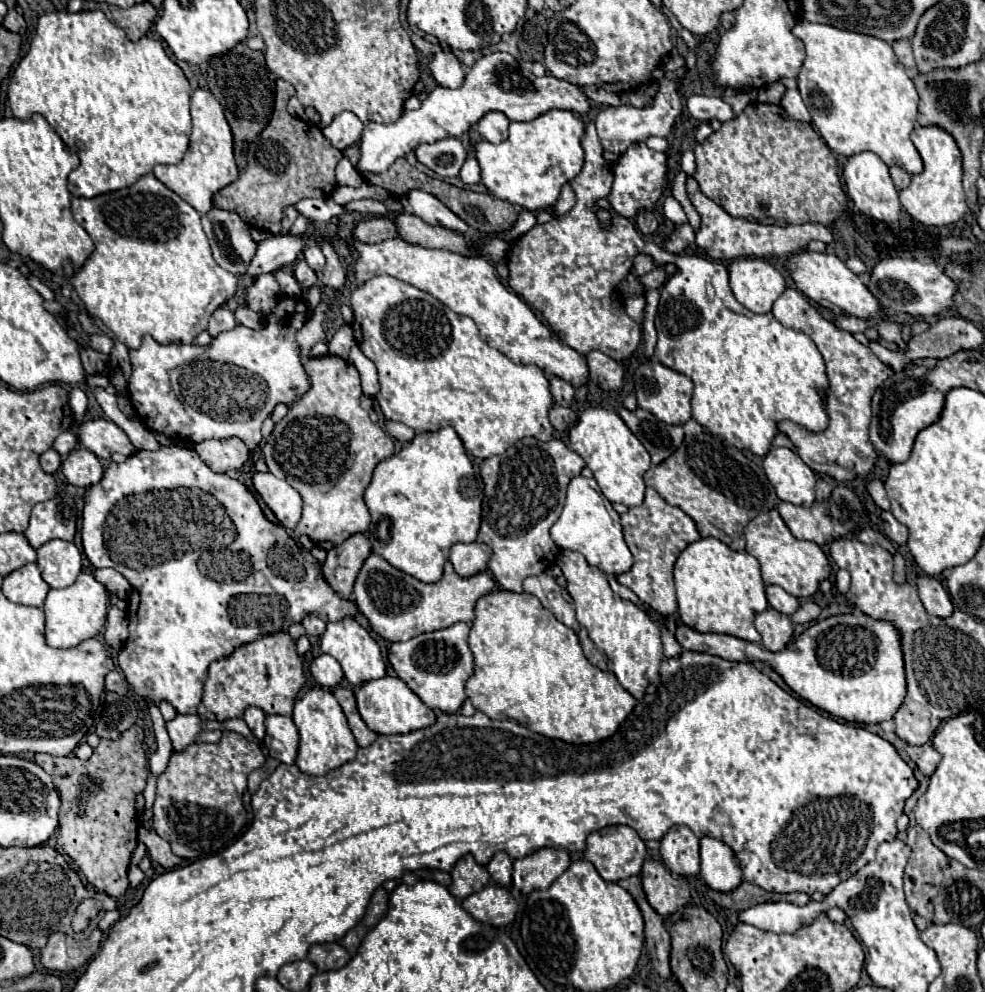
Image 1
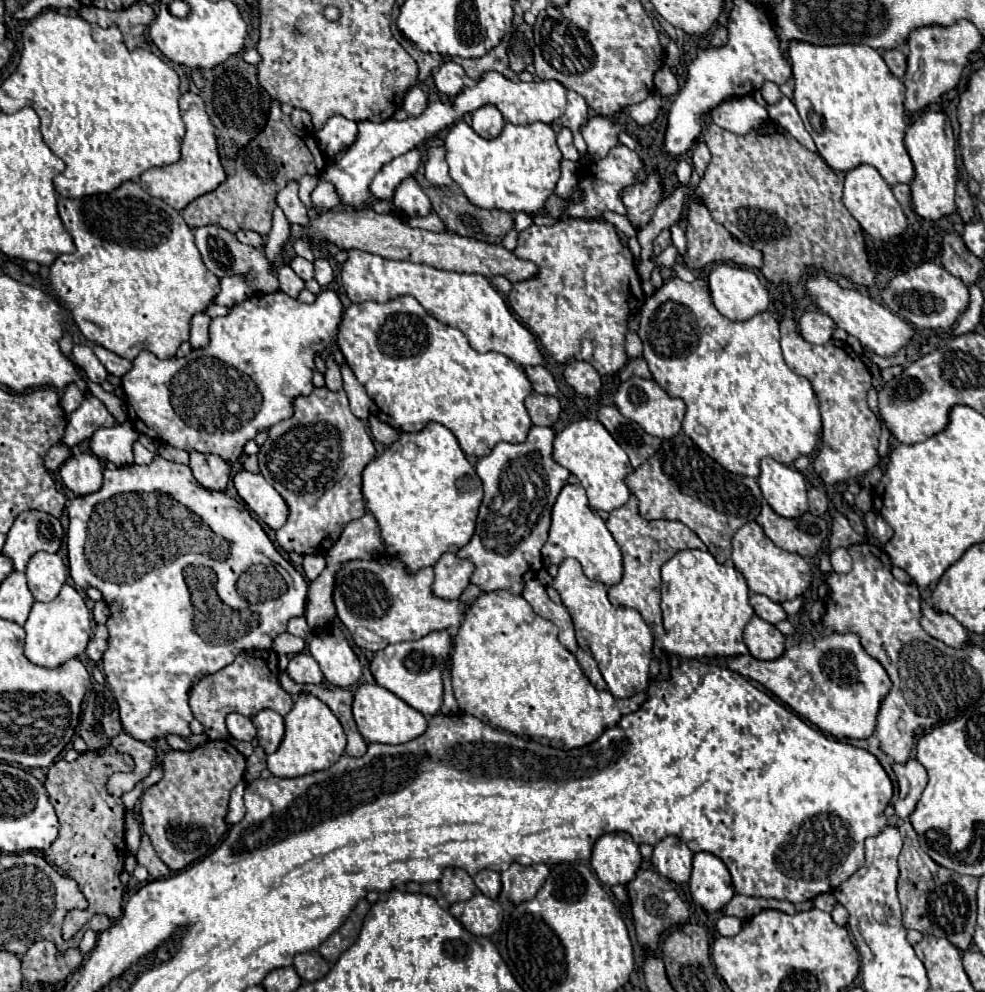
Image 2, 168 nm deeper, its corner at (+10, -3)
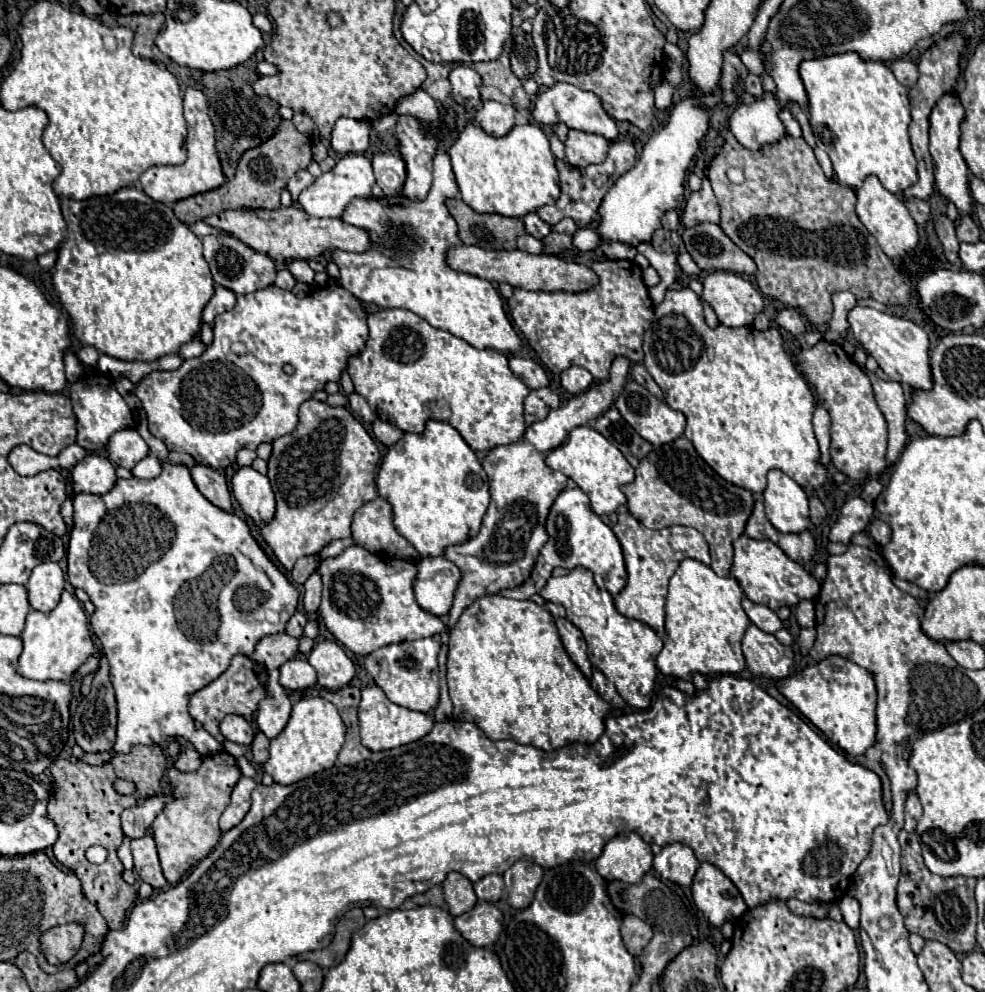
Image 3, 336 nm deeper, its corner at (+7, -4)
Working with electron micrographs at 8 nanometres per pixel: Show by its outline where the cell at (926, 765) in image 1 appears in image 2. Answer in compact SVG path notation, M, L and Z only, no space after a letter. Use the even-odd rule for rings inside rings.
M909 758L905 764L893 764L893 772L899 782L899 802L895 802L895 812L899 818L907 818L927 786L927 770L915 758Z

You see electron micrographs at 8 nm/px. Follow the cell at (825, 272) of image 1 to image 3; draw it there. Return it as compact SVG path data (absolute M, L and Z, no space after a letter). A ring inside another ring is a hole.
M856 305L850 315L850 331L854 333L856 341L866 349L868 355L872 355L882 371L900 385L908 385L912 391L928 391L932 389L932 369L930 369L930 357L928 357L928 335L922 327L908 319L894 317L890 313L882 313L870 307Z

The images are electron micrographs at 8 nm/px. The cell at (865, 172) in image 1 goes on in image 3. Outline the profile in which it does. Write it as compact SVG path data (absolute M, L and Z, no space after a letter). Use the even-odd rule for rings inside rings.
M874 175L866 177L864 185L856 189L856 197L858 197L856 213L862 225L876 237L878 245L888 257L904 257L908 251L912 251L918 245L918 225L910 217L904 201L900 201L894 193L886 191Z

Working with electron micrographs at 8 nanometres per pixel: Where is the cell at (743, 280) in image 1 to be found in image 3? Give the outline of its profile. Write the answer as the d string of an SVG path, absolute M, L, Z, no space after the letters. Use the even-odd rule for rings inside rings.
M714 271L702 279L702 301L708 303L722 325L746 327L764 309L762 295L750 279L730 271Z

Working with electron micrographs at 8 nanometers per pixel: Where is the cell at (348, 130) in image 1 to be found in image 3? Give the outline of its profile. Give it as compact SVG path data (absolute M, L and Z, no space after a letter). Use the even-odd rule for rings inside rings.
M340 117L332 131L332 149L336 153L364 153L370 141L370 123Z

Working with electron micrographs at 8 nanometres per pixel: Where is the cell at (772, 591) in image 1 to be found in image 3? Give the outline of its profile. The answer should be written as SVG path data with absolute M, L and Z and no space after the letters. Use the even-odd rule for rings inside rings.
M742 599L742 609L746 611L748 619L758 627L762 629L764 633L776 633L780 631L784 625L782 621L776 617L776 613L772 609L768 609L766 605L758 605L758 603L752 603L750 599Z

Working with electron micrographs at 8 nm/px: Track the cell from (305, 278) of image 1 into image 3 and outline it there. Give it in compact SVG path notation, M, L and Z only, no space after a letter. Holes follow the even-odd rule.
M280 269L278 275L276 275L274 285L280 287L280 289L292 289L296 285L296 281L294 281L294 277L292 277L292 273L288 269Z

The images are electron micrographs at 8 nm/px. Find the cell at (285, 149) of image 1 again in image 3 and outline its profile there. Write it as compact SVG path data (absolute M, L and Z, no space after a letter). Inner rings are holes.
M282 121L276 135L272 139L268 139L266 143L262 143L260 147L248 149L240 161L238 161L238 169L232 181L220 185L218 189L200 193L200 195L192 195L186 199L180 199L174 203L174 215L184 221L184 223L194 223L194 221L202 221L208 215L220 213L220 211L228 211L228 209L240 209L240 207L248 207L248 209L278 209L280 207L280 193L286 187L288 179L300 171L306 169L312 161L312 151L310 151L310 139L306 135L302 135L292 121Z

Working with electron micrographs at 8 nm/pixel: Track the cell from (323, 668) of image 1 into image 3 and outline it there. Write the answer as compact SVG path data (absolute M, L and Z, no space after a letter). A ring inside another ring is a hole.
M290 659L280 667L280 685L288 691L304 691L316 685L316 671L308 661Z

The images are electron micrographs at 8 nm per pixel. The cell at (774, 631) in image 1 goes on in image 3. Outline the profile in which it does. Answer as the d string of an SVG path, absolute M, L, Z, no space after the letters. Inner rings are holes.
M750 625L742 639L742 651L746 665L754 677L768 679L788 677L794 653L792 647L778 643L774 635L760 631L756 625Z

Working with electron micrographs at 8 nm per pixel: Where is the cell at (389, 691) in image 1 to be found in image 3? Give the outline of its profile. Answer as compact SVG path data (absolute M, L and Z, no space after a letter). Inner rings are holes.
M376 685L362 689L362 701L358 707L358 721L360 721L362 745L366 745L370 751L386 751L386 749L394 749L394 747L412 743L416 739L422 739L434 727L434 719L430 715L394 705L392 701L388 701L384 691Z

